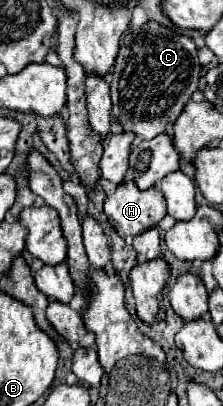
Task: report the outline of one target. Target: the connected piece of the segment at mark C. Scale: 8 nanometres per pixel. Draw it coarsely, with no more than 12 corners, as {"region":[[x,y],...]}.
{"region":[[156,21],[120,45],[112,119],[162,133],[198,91],[192,37]]}

